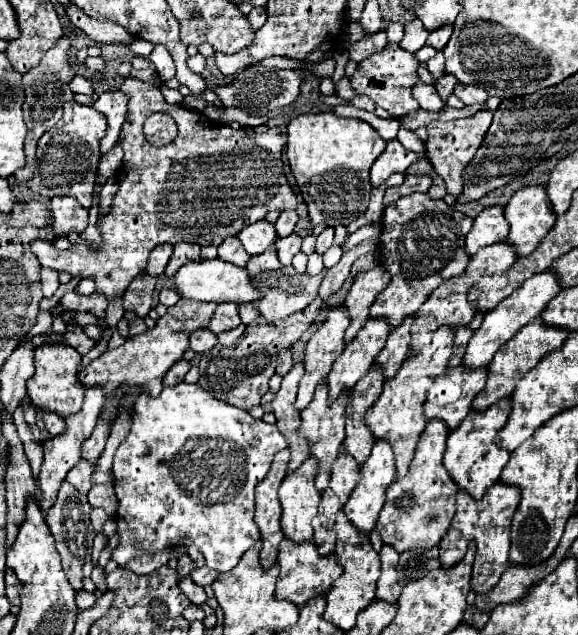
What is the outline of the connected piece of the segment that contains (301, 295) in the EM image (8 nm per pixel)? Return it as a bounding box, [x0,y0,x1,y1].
[245,245,321,321]

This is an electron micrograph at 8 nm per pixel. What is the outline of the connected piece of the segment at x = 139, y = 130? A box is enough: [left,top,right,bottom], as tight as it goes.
[31,77,297,303]

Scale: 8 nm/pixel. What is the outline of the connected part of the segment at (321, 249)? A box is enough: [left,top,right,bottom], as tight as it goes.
[315,227,333,253]

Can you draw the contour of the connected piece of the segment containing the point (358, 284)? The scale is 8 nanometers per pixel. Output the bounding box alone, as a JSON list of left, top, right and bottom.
[345,265,391,341]

